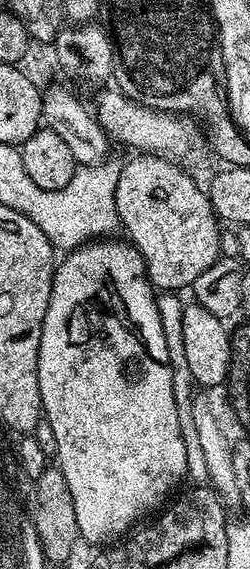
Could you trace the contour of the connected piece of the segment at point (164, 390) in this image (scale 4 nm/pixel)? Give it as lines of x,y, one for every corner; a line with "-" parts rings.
96,240
87,243
86,246
79,246
64,257
67,258
64,262
62,259
56,265
53,284
49,292
49,308
45,312
45,324
41,328
41,344
37,360
43,418
49,424
49,428
53,428
53,436
57,440
55,453
57,465
59,471
65,476
65,484
69,484
69,496
73,496
73,513
77,516
80,539
92,544
107,541
110,543
126,535
132,527
144,521
142,518
150,510
158,511
172,497
170,494
178,488
179,481
188,477
187,447
189,442
188,439
183,439
184,423
177,416
177,405
174,404
173,372
169,364
169,348
165,348
165,332
161,332
157,291
147,278
147,269
137,248
127,240
111,241
115,240

